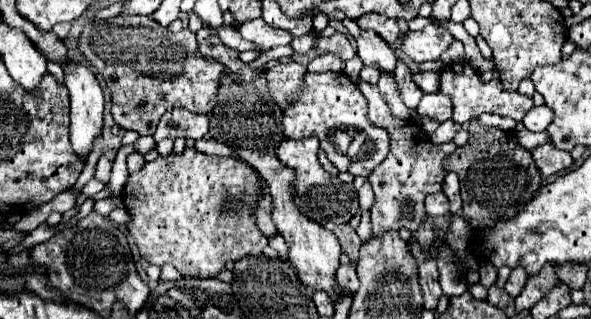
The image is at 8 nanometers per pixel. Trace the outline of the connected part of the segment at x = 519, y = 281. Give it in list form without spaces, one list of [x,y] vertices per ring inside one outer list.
[[[514,268],[508,282],[506,282],[506,286],[504,286],[504,290],[510,294],[510,298],[516,298],[520,294],[520,290],[524,288],[526,280],[528,280],[526,270],[524,268]]]

